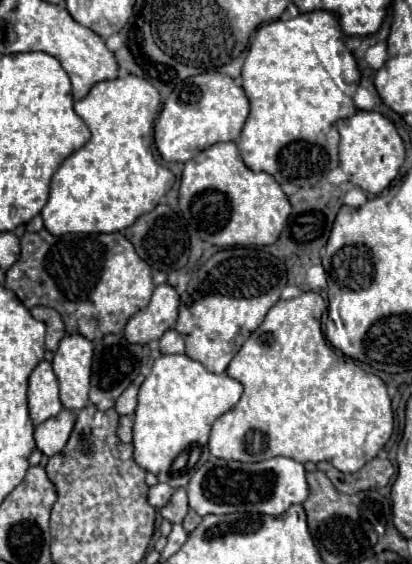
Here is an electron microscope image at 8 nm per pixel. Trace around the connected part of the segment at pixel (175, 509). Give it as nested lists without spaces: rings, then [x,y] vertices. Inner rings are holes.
[[[180,487],[180,489],[176,489],[174,495],[170,497],[168,505],[164,505],[164,507],[160,509],[160,513],[162,513],[162,517],[168,519],[170,523],[182,523],[182,519],[184,519],[186,513],[188,513],[188,509],[190,509],[190,507],[188,507],[186,489]]]

